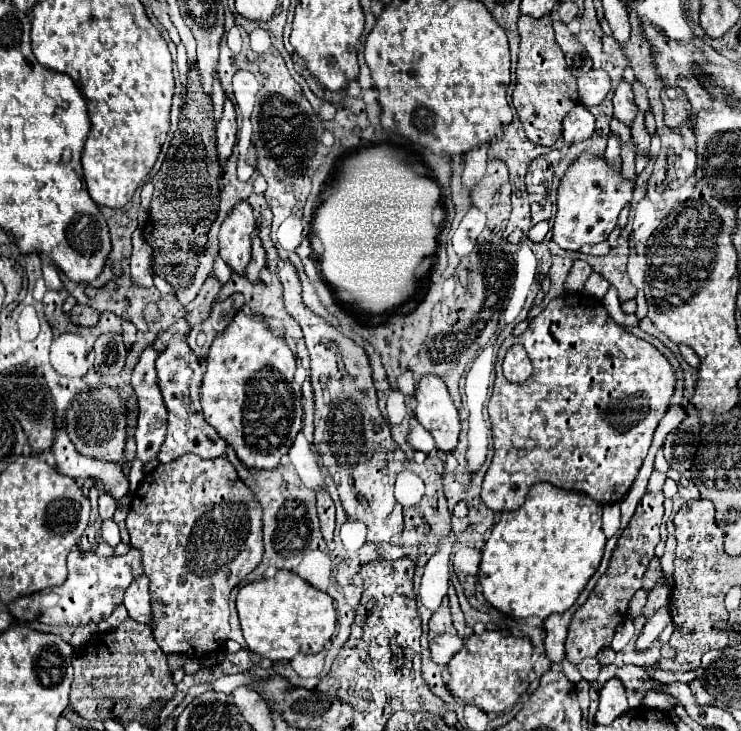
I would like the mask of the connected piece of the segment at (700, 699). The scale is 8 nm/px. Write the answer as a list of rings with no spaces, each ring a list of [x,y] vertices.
[[[692,680],[692,684],[690,684],[690,686],[692,686],[692,694],[694,694],[694,698],[696,698],[696,702],[698,702],[700,706],[712,704],[712,700],[714,700],[714,698],[712,698],[712,696],[710,696],[702,686],[700,686],[700,682],[698,682],[698,680]]]

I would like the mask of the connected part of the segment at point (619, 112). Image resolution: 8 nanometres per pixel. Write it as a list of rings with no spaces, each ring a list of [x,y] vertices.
[[[622,80],[622,84],[614,92],[614,118],[626,126],[632,126],[636,114],[638,114],[638,108],[634,104],[632,86]]]

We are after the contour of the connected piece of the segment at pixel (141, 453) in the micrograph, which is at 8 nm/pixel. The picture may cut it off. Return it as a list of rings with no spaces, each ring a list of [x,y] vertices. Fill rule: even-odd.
[[[148,346],[142,354],[140,354],[140,360],[132,372],[132,388],[134,388],[134,394],[138,398],[138,424],[136,424],[136,458],[146,466],[148,462],[156,460],[158,456],[158,448],[162,446],[162,440],[164,440],[164,434],[166,434],[166,408],[162,404],[162,394],[158,392],[158,378],[156,378],[156,372],[154,372],[154,360],[156,360],[158,352]]]

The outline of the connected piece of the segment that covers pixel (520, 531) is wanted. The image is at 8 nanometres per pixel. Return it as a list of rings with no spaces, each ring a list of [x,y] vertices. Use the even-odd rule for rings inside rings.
[[[540,482],[530,488],[526,502],[518,510],[500,514],[500,520],[492,528],[492,536],[482,548],[478,582],[484,598],[498,612],[514,618],[536,616],[546,620],[550,614],[566,612],[576,602],[602,560],[604,544],[606,536],[602,532],[602,504],[582,492],[568,492],[548,482]]]

